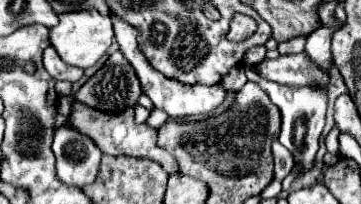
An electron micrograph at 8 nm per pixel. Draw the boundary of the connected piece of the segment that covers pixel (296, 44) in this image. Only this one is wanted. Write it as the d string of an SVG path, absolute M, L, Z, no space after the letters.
M298 36L298 38L292 38L288 42L282 42L278 44L278 52L280 54L296 54L296 52L302 52L304 50L304 36Z

